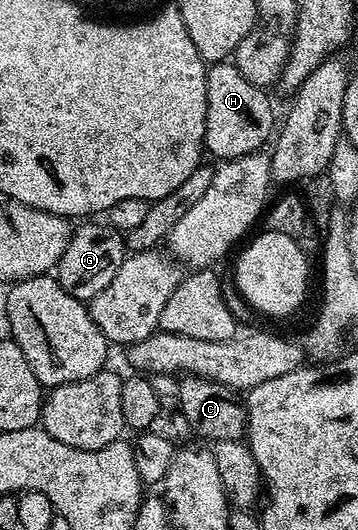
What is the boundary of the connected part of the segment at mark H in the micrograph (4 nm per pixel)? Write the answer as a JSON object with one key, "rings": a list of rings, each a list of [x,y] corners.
{"rings":[[[215,62],[207,68],[207,117],[205,118],[205,138],[203,139],[206,151],[219,156],[220,161],[235,160],[250,152],[258,152],[264,147],[263,143],[270,141],[273,129],[277,124],[277,116],[271,113],[271,100],[264,89],[253,86],[241,70],[237,70],[234,63]]]}

